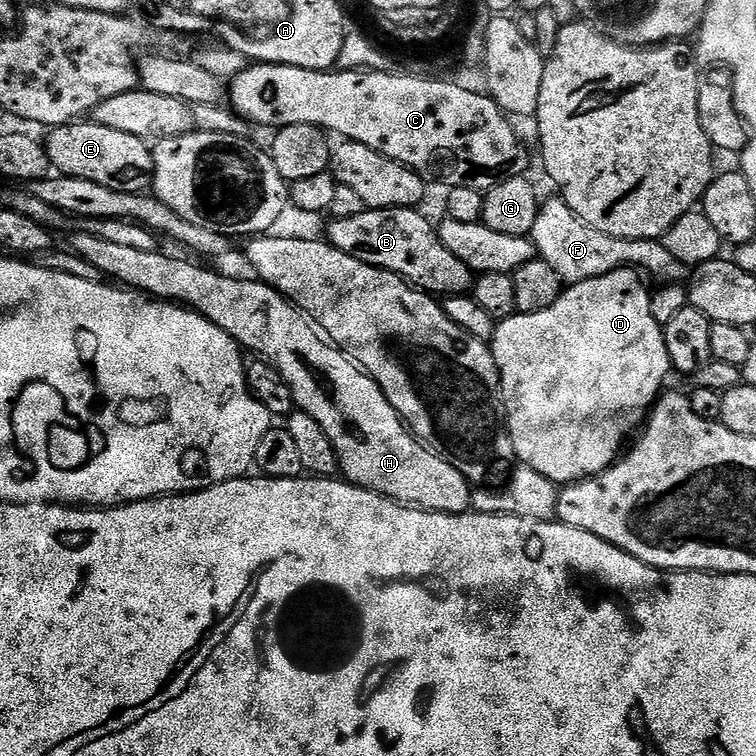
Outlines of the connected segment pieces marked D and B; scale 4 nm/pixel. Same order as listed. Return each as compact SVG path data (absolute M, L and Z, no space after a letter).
M619 268L610 274L602 274L598 278L590 278L583 280L580 284L565 287L560 296L546 310L509 316L507 320L497 323L496 334L490 341L490 347L500 371L500 395L504 415L508 422L508 433L512 435L514 442L516 459L523 467L538 470L538 474L550 478L552 483L557 486L577 484L580 480L598 476L612 467L625 447L624 439L632 431L635 433L645 423L645 410L651 409L652 405L656 403L665 387L665 385L663 386L664 379L667 378L668 372L673 371L666 350L663 327L658 322L654 322L654 314L650 314L650 292L649 289L644 289L644 284L639 278L641 279L633 269Z
M370 208L354 218L333 219L328 228L328 243L375 268L385 268L408 281L421 292L462 296L471 289L474 273L454 258L440 241L439 231L422 213L410 208Z

